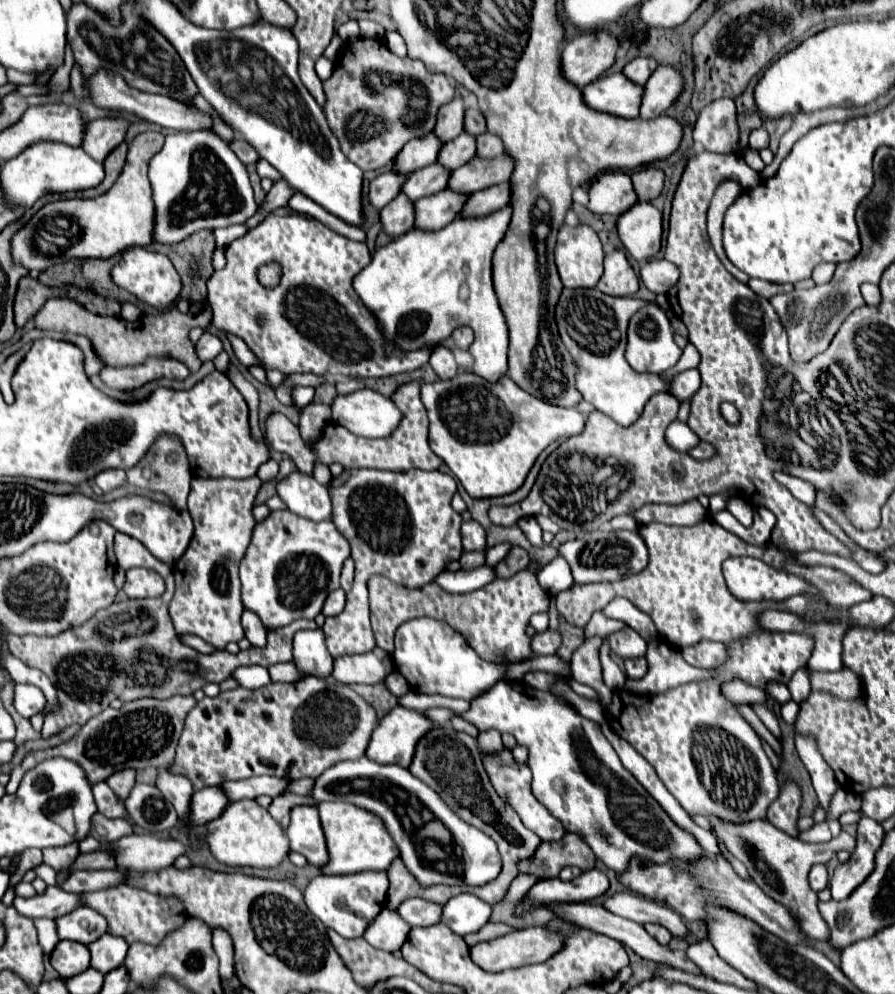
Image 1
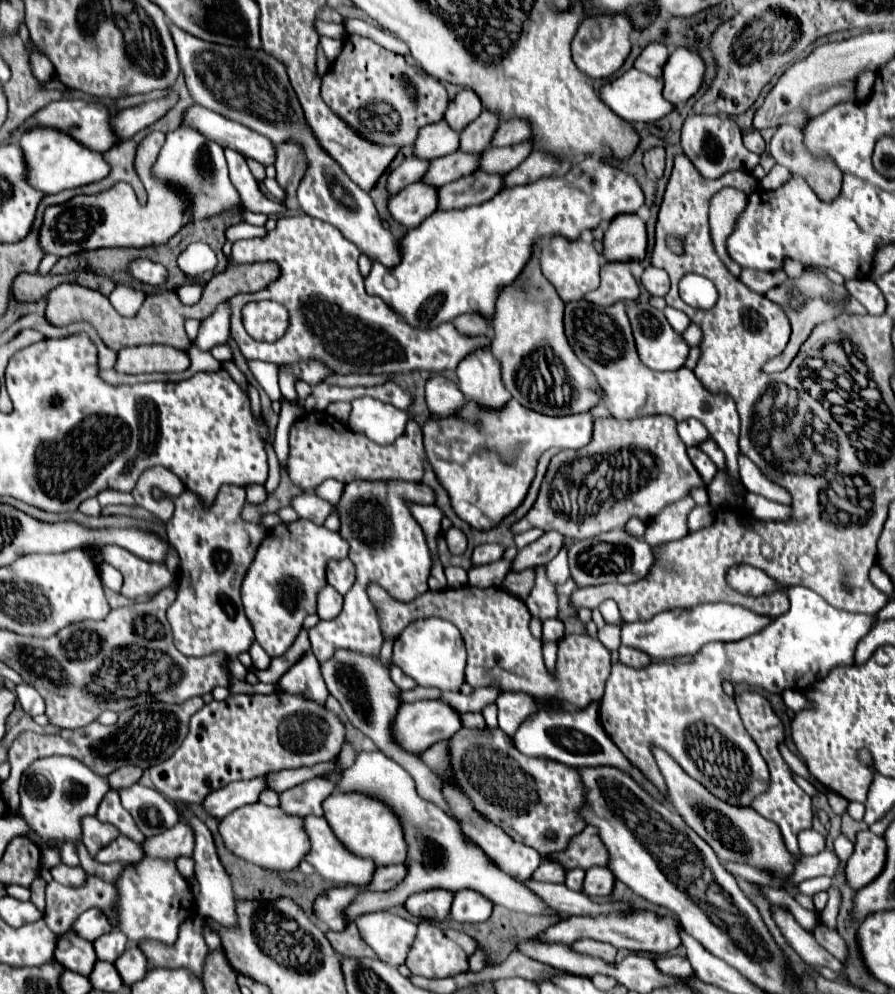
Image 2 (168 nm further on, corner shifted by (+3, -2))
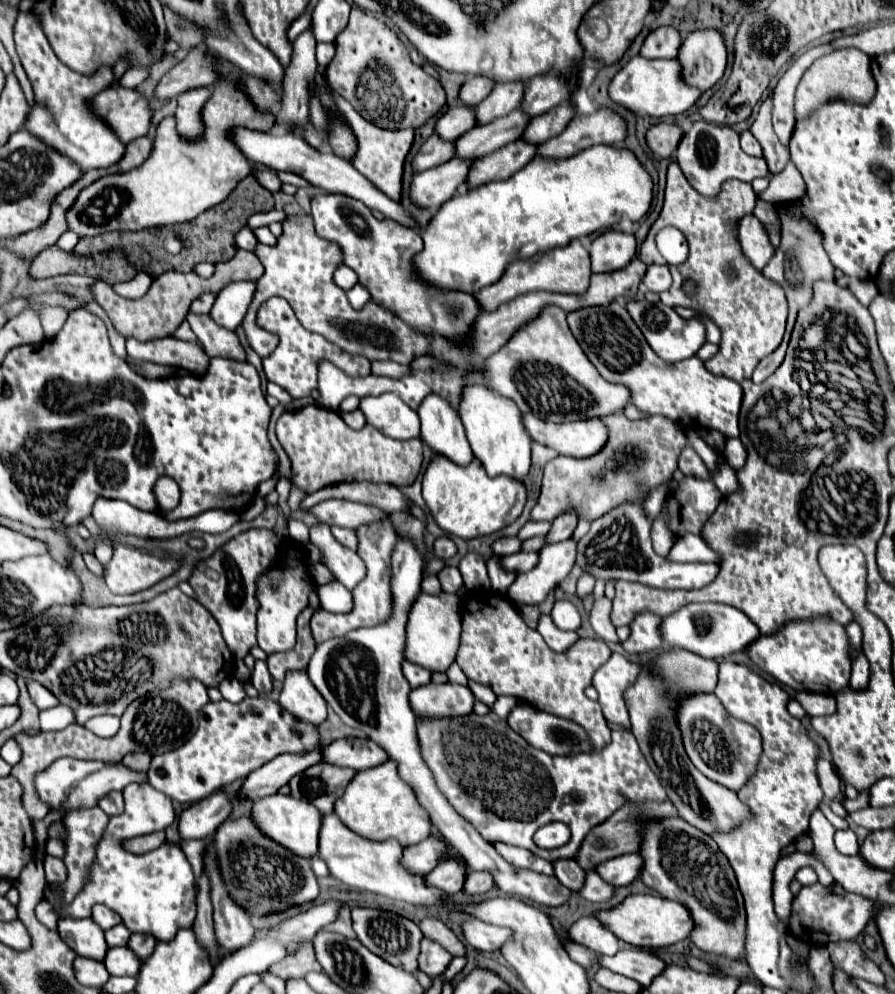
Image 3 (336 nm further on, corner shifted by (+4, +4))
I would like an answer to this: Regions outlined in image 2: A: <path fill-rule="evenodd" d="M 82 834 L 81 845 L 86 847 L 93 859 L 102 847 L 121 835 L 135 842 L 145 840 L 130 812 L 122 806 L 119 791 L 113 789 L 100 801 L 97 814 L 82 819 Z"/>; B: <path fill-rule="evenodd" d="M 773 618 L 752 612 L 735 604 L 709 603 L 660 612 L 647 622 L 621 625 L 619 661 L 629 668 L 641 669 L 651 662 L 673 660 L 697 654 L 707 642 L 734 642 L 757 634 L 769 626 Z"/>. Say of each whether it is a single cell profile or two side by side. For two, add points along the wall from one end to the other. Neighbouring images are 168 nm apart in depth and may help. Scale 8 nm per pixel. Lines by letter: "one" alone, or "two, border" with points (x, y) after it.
A: two, border (95, 814), (102, 821), (112, 824), (121, 834)
B: two, border (621, 645), (627, 645), (644, 651), (653, 660)

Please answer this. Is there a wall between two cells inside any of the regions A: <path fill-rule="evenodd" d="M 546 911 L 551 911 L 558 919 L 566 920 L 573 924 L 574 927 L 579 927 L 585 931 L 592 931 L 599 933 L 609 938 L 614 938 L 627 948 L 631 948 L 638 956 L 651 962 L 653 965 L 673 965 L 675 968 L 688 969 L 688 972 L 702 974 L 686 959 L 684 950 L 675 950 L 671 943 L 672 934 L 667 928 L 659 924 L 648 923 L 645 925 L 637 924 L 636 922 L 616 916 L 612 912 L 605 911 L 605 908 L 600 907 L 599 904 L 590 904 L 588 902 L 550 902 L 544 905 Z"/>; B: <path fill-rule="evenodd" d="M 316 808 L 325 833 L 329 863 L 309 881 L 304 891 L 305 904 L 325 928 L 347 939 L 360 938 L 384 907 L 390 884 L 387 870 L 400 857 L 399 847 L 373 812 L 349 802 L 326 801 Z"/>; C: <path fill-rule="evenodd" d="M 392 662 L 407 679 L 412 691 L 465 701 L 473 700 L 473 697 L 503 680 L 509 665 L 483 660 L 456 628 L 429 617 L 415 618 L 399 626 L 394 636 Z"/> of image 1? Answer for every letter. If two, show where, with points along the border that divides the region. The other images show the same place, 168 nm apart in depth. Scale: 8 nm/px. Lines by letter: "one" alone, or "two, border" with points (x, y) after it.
A: two, border (644, 925), (644, 929), (659, 943), (670, 945)
B: two, border (386, 871), (366, 870), (348, 874), (321, 872)
C: one

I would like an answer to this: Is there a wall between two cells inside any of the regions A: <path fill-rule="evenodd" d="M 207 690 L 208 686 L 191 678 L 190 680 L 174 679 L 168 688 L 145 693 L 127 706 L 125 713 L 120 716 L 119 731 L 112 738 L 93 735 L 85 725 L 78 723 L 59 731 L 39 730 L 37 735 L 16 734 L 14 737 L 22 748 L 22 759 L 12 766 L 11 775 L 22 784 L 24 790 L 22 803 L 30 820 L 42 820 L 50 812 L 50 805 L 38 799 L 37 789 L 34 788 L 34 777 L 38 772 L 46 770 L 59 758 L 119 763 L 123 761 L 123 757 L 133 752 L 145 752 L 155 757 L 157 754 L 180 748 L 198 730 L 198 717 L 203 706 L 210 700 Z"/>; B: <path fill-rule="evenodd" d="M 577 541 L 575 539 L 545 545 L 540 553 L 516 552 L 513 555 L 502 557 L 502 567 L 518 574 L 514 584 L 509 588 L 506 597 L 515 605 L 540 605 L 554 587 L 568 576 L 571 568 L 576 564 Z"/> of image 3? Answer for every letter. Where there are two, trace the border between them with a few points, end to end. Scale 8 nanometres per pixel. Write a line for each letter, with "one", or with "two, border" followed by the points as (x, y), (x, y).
A: one
B: two, border (540, 553), (538, 563), (530, 570), (518, 575)

